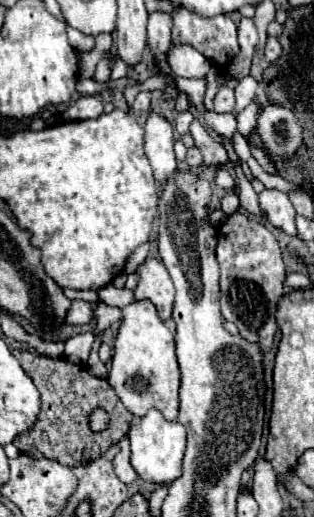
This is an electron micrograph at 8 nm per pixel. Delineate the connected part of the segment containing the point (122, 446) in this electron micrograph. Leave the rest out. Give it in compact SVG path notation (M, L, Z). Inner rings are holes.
M127 435L119 441L119 451L117 451L117 455L113 457L113 469L115 469L117 477L119 477L123 483L127 483L127 485L137 477L135 469L133 469L131 463L129 463L129 439L127 439Z

